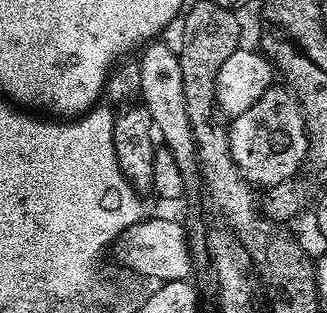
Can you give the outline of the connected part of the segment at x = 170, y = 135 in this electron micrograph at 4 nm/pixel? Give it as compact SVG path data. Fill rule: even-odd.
M162 41L147 42L141 47L142 58L137 59L140 68L140 102L146 107L161 145L170 150L172 156L176 156L180 176L184 176L188 184L194 184L200 178L200 163L192 136L192 124L188 120L188 104L184 104L184 72L180 72L179 51Z

